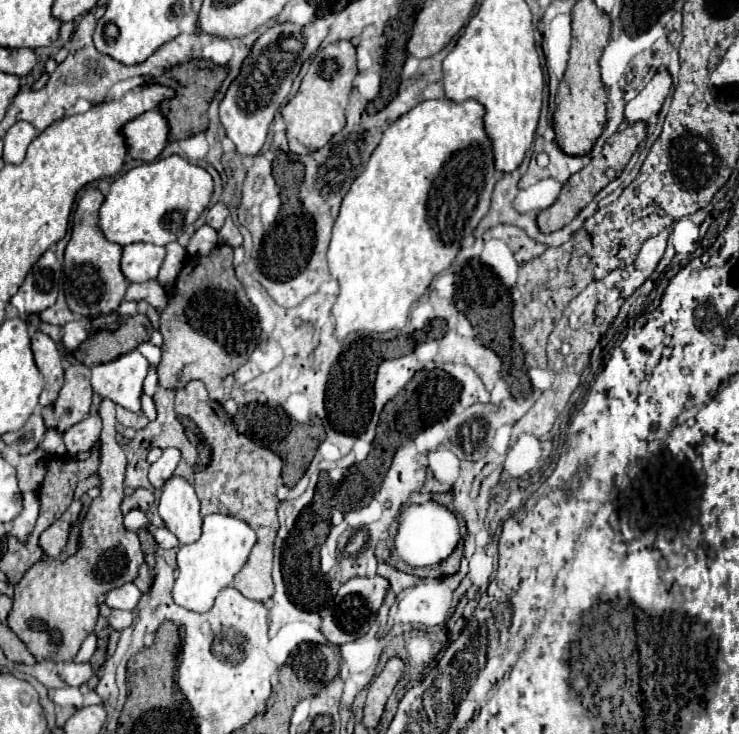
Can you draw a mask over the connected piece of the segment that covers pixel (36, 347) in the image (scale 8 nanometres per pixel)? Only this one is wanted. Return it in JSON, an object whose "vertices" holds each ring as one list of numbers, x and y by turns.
{"vertices":[[40,331,32,333,32,351,34,351,34,359,36,359,38,369,46,379,46,387,40,395,40,403,52,403,54,395,60,391,60,387,64,383,62,355,60,355,56,343]]}

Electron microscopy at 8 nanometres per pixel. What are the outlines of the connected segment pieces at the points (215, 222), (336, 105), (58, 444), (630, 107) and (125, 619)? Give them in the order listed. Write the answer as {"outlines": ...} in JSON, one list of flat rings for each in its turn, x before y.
{"outlines":[[[216,203,214,207,210,207,208,209,208,213,206,213,206,225,210,225,210,227,214,227,216,231,224,225,224,219,228,217,228,207,224,205,224,203]],[[338,41,324,47,316,57,310,59,306,77,294,99,282,107,282,117,286,123,288,145,292,153,306,155,324,147,336,133,346,125,344,109,352,93,352,81,358,75,356,69,356,47,350,41]],[[50,429,50,431,44,435,40,447,42,447,46,453,50,453,50,455,58,455,58,457,62,457,62,455,66,453,62,435,60,435,56,429]],[[660,69,652,81,626,105,626,121,632,125,636,121,648,121,652,113,658,113,668,91,672,87,672,75]],[[114,609,114,611,110,613,108,621,110,621,110,627,112,627,112,629,124,631,124,629,128,629,128,627,132,625,134,615,132,615,130,611,118,611,118,609]]]}

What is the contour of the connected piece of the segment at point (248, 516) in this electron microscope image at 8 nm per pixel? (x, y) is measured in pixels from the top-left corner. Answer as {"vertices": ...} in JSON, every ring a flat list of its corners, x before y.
{"vertices":[[190,381,186,387,176,389,176,405,174,411,178,415,190,417,198,429,202,431,206,443,212,449,212,461,206,467,206,471,196,473,196,495,202,501,202,515,210,513,228,513,238,515,242,521,246,521,258,535,258,541,248,557,248,563,242,567,242,571,234,577,234,587,248,599,254,601,266,601,274,595,274,583,272,583,272,549,274,539,278,533,278,481,282,471,282,459,272,453,266,447,256,445,252,439,240,435,226,411,220,403,212,401,208,397,208,391,202,381]]}

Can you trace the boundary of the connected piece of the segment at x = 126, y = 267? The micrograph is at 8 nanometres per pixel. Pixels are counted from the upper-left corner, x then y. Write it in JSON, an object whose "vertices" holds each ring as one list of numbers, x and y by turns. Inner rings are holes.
{"vertices":[[132,243,124,247,122,273,132,283,142,283,158,277,166,249,148,243]]}

